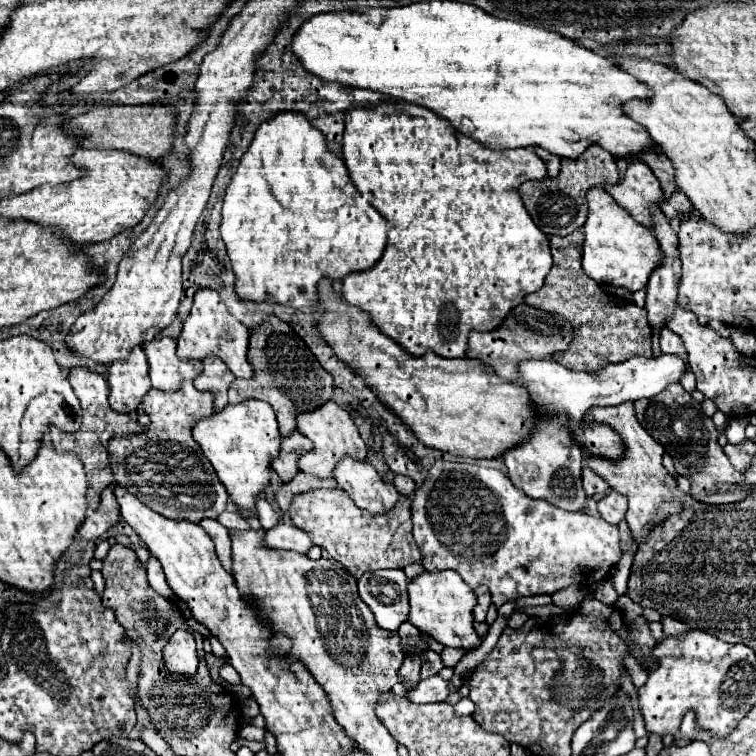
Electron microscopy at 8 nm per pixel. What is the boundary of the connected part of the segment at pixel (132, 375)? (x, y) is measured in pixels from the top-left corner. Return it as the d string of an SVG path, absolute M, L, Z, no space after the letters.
M134 347L128 361L110 365L108 385L110 385L110 405L114 411L134 413L138 409L142 397L152 387L142 347Z

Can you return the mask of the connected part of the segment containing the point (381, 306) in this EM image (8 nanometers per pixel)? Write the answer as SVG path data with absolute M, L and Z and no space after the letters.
M382 103L382 105L376 105L376 107L352 109L346 115L346 131L344 131L342 153L344 153L344 163L348 167L350 179L352 179L354 187L362 195L368 197L370 205L374 205L374 209L390 223L390 231L388 231L388 245L384 249L382 259L370 271L348 275L342 283L342 295L344 295L344 301L348 305L354 305L354 307L366 311L370 315L370 321L380 329L380 333L386 333L386 337L396 341L406 353L414 355L414 357L420 357L426 351L434 351L436 355L448 357L448 359L464 357L470 331L498 329L498 323L502 323L502 319L506 319L506 315L514 307L522 305L524 297L528 293L534 293L544 285L544 277L548 275L548 271L552 267L548 237L534 225L534 221L530 219L530 215L524 209L524 203L518 195L518 187L524 181L532 181L532 179L542 181L544 179L546 165L530 149L506 149L506 151L488 149L482 143L462 135L460 131L456 131L450 121L434 115L434 111L430 111L426 107L410 105L410 115L406 111L402 111L400 107L402 105L398 105L398 103Z

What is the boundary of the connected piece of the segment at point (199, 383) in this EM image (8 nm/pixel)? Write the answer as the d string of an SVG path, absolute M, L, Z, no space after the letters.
M208 357L202 363L204 371L194 379L194 387L200 391L210 391L214 395L214 411L222 411L228 405L228 389L236 377L228 373L222 359Z

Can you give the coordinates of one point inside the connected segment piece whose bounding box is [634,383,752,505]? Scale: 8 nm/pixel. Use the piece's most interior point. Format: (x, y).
(672, 416)

